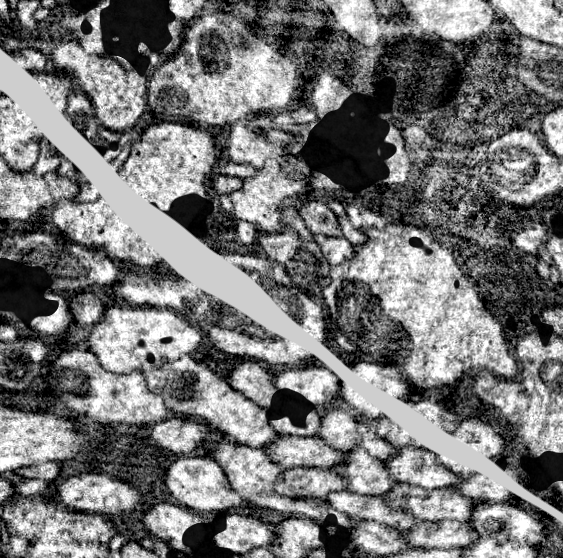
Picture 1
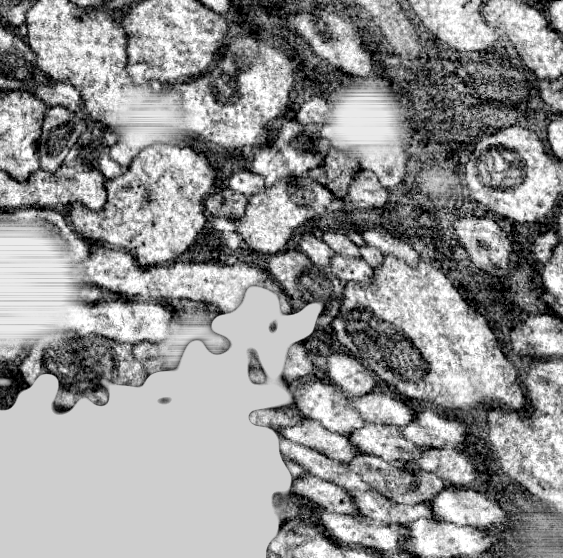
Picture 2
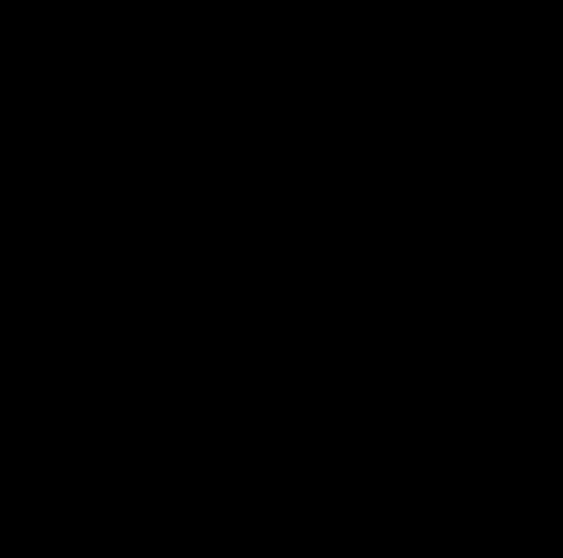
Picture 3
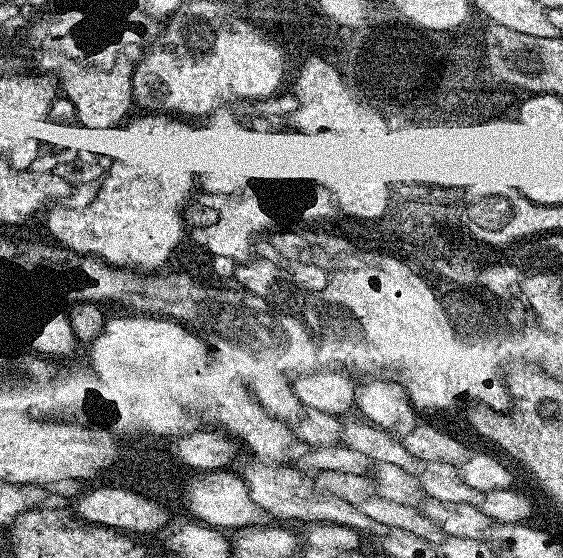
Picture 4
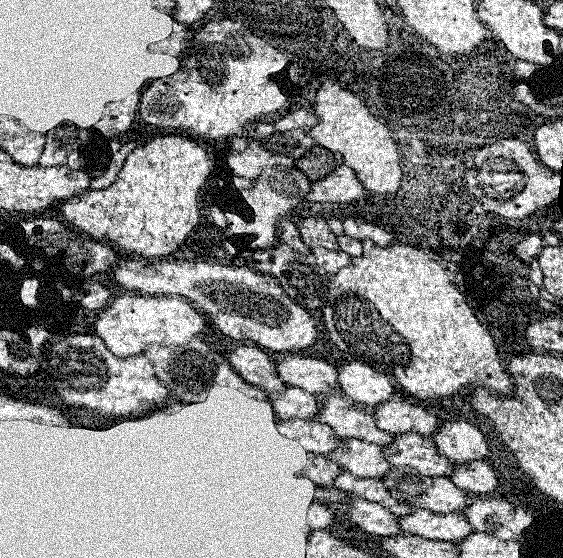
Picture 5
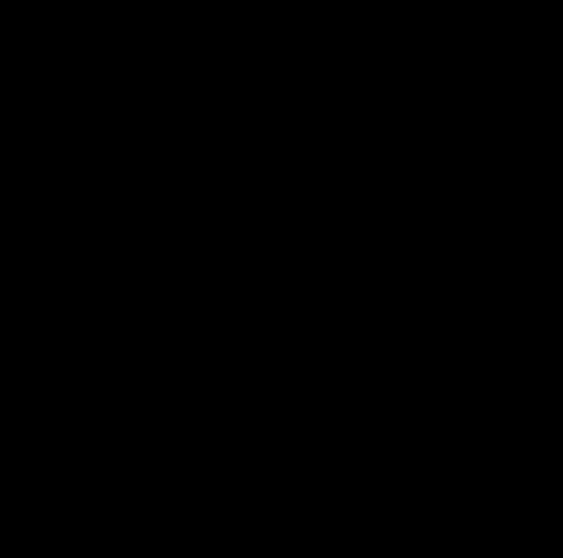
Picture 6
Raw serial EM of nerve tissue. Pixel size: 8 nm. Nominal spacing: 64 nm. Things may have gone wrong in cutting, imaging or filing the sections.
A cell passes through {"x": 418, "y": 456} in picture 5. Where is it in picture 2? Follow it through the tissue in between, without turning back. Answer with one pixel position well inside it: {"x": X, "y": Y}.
{"x": 387, "y": 442}

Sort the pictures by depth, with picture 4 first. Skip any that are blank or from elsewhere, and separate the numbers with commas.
4, 1, 5, 2

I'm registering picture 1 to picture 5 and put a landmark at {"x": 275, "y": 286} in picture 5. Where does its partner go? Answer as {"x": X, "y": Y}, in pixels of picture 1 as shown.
{"x": 284, "y": 276}

